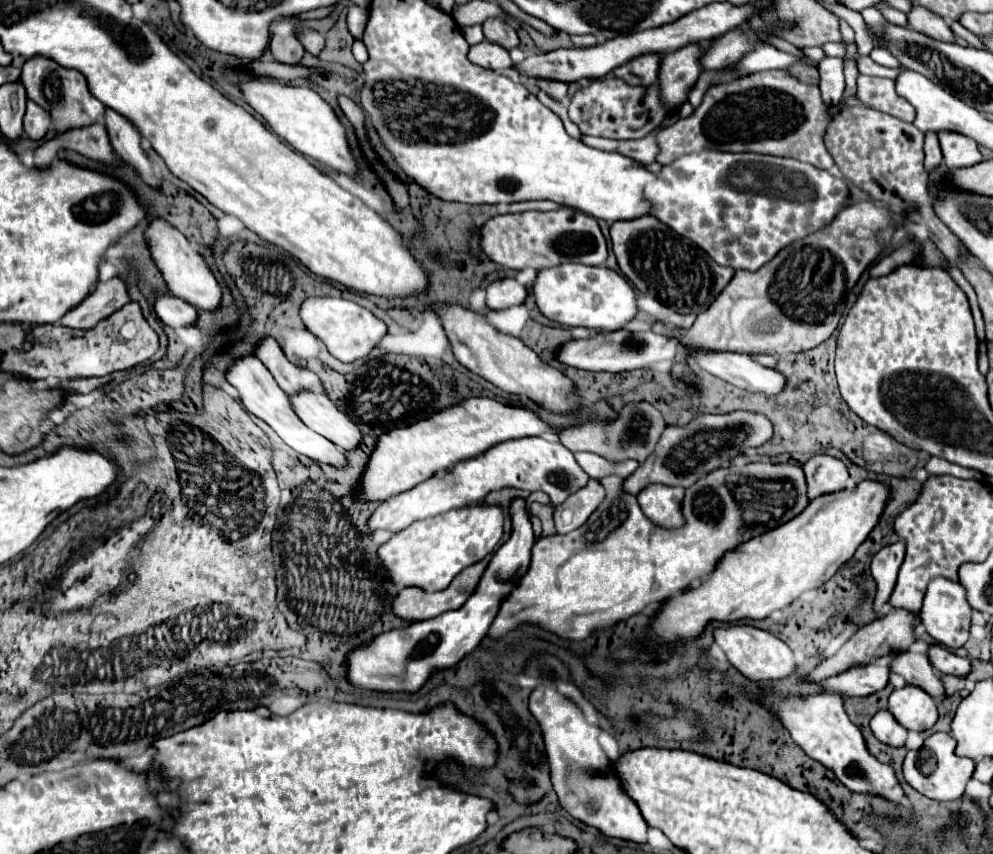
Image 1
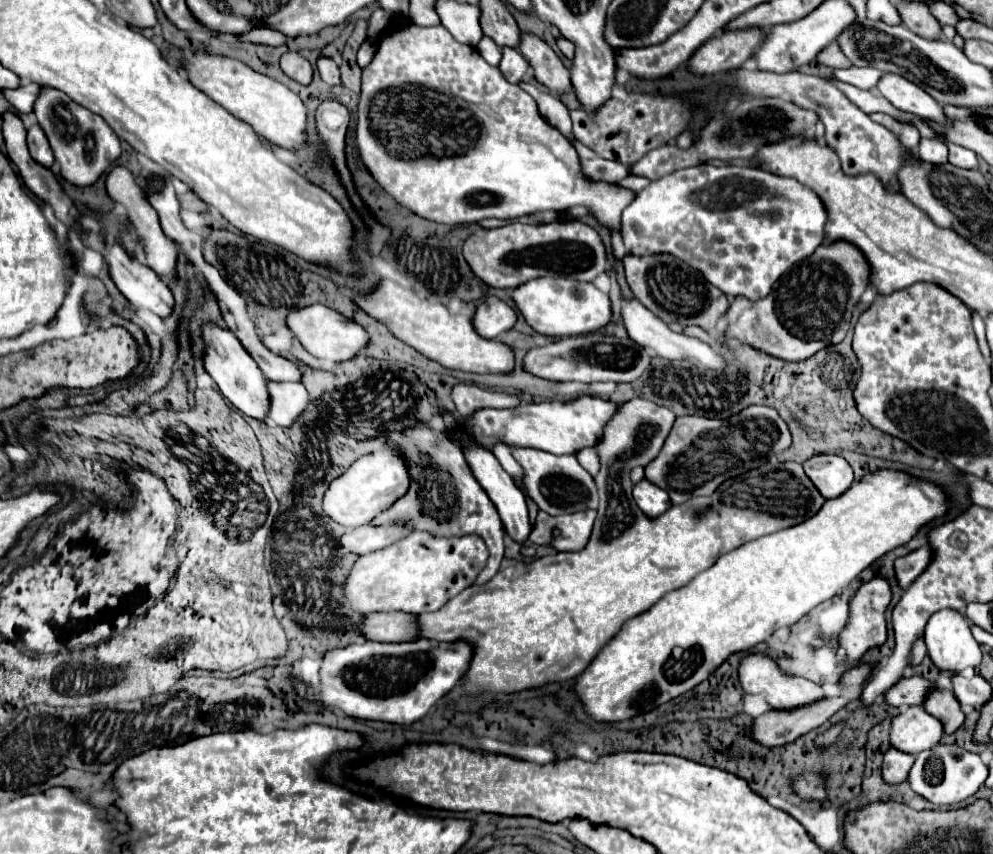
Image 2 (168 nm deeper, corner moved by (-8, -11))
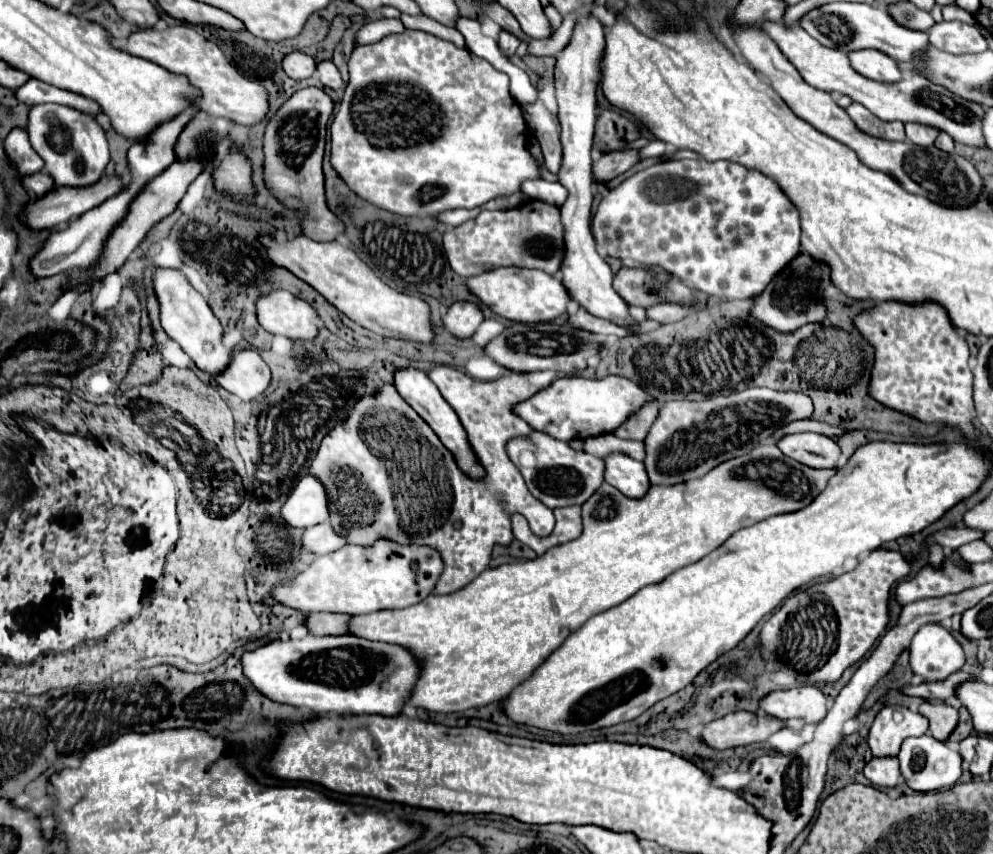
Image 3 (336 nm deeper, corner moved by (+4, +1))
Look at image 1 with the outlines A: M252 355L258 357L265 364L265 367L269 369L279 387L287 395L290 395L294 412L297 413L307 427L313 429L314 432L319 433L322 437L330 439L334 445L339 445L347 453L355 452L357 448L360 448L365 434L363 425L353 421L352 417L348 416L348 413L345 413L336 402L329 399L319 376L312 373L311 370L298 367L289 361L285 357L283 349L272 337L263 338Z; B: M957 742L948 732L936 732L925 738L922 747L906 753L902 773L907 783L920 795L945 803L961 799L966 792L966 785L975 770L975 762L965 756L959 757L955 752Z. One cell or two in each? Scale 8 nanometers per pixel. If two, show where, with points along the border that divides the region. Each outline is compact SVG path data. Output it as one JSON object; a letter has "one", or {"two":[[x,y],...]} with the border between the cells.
{"A":{"two":[[324,392],[301,390],[290,396]]},"B":"one"}

